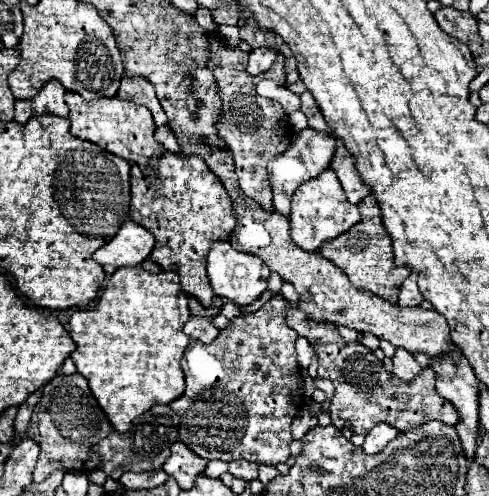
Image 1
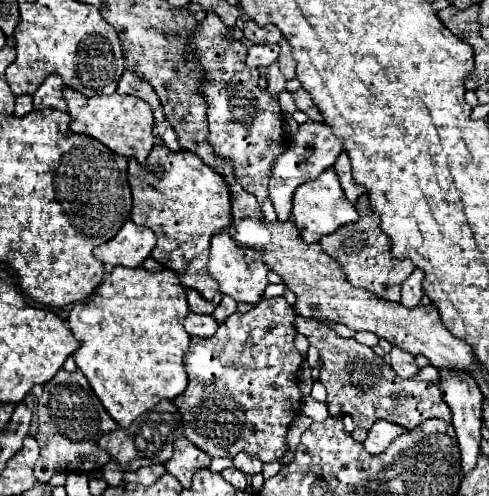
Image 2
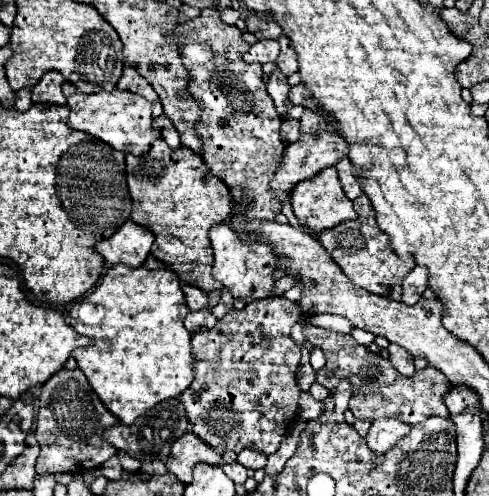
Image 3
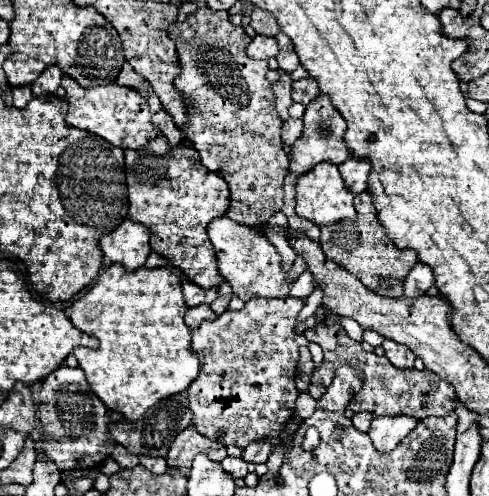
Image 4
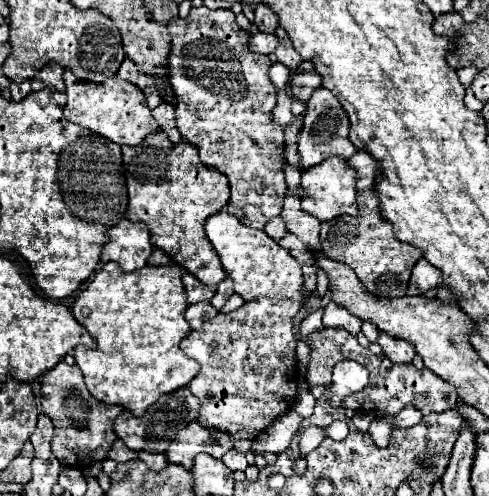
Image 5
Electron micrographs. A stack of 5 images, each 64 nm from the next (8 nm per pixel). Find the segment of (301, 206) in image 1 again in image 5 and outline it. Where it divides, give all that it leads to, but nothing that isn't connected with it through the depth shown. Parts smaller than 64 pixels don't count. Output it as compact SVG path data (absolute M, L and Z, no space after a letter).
M328 158L322 164L316 164L308 170L302 170L302 210L320 222L328 222L332 218L350 214L356 216L356 172L346 164L346 160L340 158Z

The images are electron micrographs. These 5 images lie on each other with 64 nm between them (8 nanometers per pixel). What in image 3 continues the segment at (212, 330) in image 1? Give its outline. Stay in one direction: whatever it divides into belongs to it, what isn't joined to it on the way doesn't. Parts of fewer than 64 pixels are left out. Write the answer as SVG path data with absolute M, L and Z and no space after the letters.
M196 310L196 312L190 312L184 320L184 326L190 334L194 332L200 332L200 330L212 330L216 326L216 318L210 310Z

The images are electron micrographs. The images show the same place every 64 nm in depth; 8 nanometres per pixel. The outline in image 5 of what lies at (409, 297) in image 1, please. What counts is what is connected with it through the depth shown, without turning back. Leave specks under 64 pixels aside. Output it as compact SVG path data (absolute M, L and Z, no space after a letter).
M420 258L416 266L412 268L412 276L408 282L408 296L420 296L430 288L436 288L442 284L440 270L436 270L432 264L428 264L426 258Z

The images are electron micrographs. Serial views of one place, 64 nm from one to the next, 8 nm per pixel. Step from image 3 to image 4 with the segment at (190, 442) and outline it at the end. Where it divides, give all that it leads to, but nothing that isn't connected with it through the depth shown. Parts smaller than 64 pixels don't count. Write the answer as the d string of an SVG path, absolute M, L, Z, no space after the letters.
M188 426L172 442L170 452L166 456L166 464L170 468L178 468L188 478L188 472L192 468L192 460L196 454L206 454L210 460L222 462L226 458L226 448L220 442L210 440L200 432L196 432L194 426Z

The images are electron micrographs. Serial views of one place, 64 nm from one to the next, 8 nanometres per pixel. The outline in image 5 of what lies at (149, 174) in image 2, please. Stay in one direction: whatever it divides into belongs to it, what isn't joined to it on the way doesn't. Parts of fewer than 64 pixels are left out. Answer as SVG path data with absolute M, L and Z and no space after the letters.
M166 132L144 138L138 146L122 146L128 186L128 212L132 222L144 222L154 248L166 252L174 264L186 268L202 284L218 284L226 278L220 258L206 238L204 224L210 214L220 212L230 200L228 180L222 172L200 162L198 148L190 142L172 144Z

